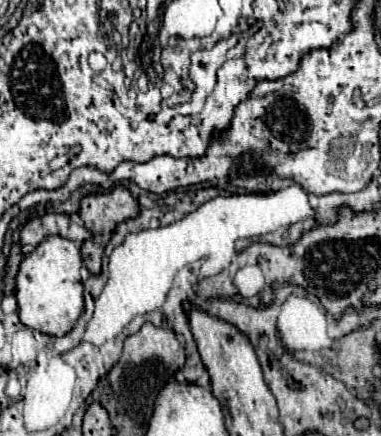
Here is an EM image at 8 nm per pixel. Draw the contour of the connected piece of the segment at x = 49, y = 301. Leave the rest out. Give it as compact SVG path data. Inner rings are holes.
M54 235L52 239L44 239L36 251L24 257L20 263L20 271L16 277L16 299L18 299L18 315L20 321L40 333L64 337L72 331L84 309L82 297L82 281L80 281L82 257L80 249L74 241Z

